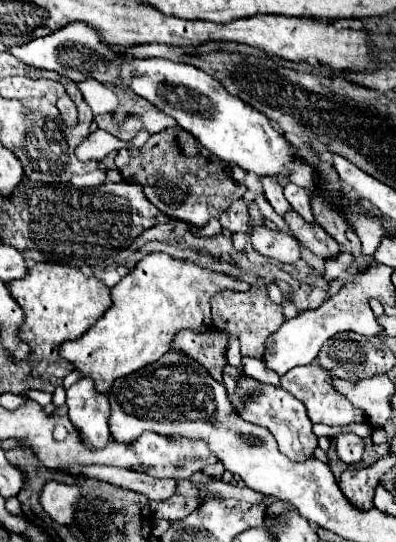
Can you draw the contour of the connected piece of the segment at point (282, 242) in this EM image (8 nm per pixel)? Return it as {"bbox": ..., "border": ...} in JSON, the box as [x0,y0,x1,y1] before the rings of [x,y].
{"bbox":[251,226,301,264],"border":[[[257,226],[251,230],[251,242],[257,252],[267,256],[275,264],[297,264],[301,260],[301,244],[297,238],[279,232],[269,230],[265,226]]]}

